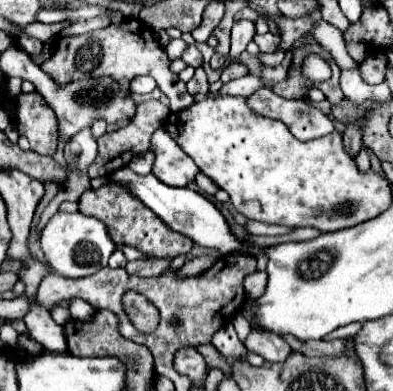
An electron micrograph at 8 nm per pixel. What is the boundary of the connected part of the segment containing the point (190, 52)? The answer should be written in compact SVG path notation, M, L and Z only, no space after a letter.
M189 45L189 47L187 47L187 51L183 53L183 61L185 61L187 65L195 67L195 69L203 65L203 57L201 57L199 49L197 49L197 47L193 47L193 45Z

